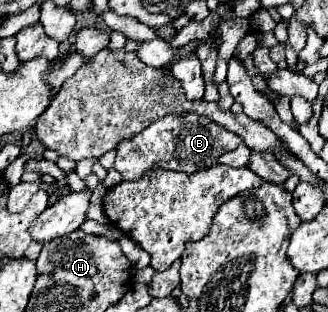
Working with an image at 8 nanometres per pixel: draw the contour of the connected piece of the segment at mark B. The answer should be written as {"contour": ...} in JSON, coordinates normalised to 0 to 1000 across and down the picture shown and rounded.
{"contour":[[[601,362],[509,369],[491,388],[473,388],[466,401],[436,413],[436,426],[418,426],[412,439],[393,439],[387,452],[369,452],[357,465],[351,542],[369,554],[375,580],[418,580],[448,542],[466,542],[466,535],[601,554],[662,529],[662,510],[680,490],[710,484],[735,458],[741,458],[735,439],[680,413],[668,394],[619,369],[601,369]]]}

